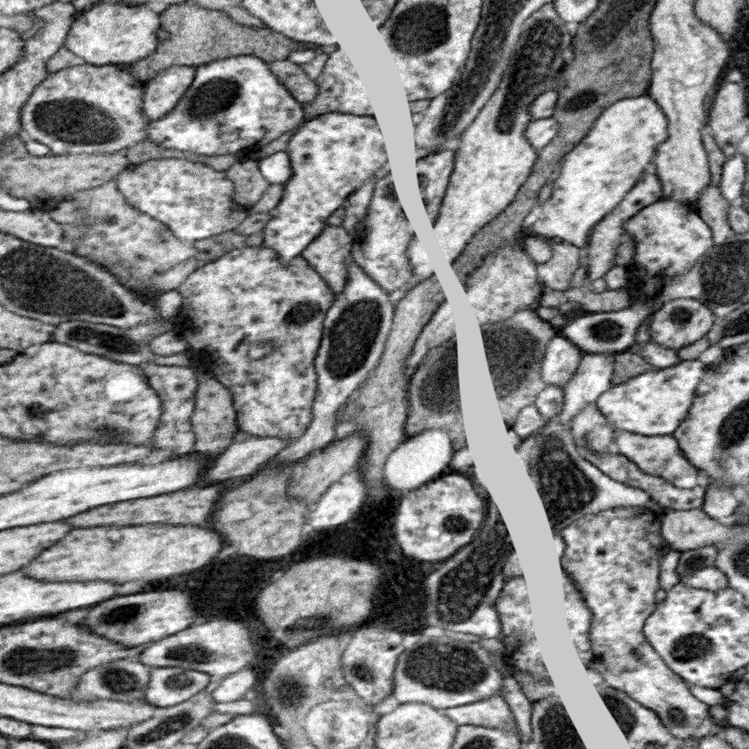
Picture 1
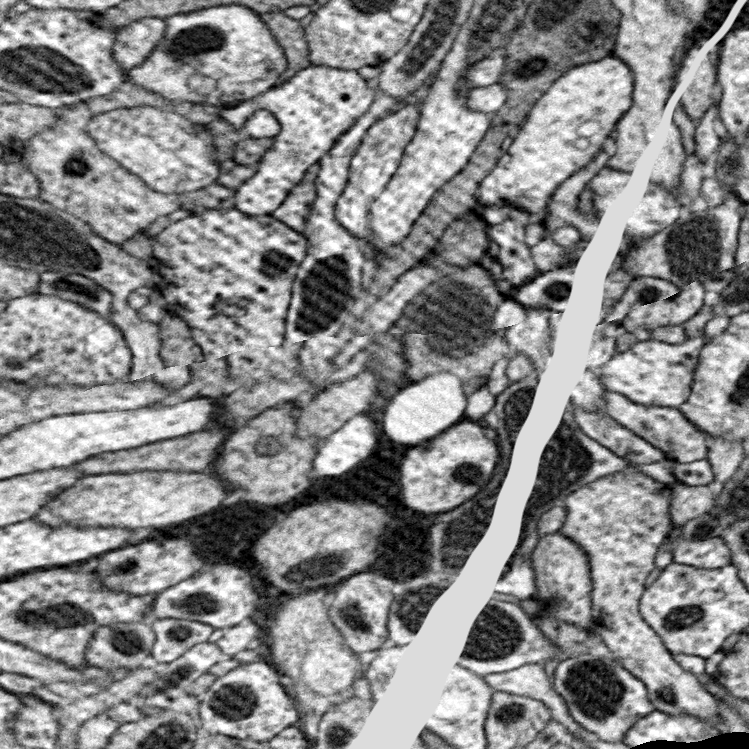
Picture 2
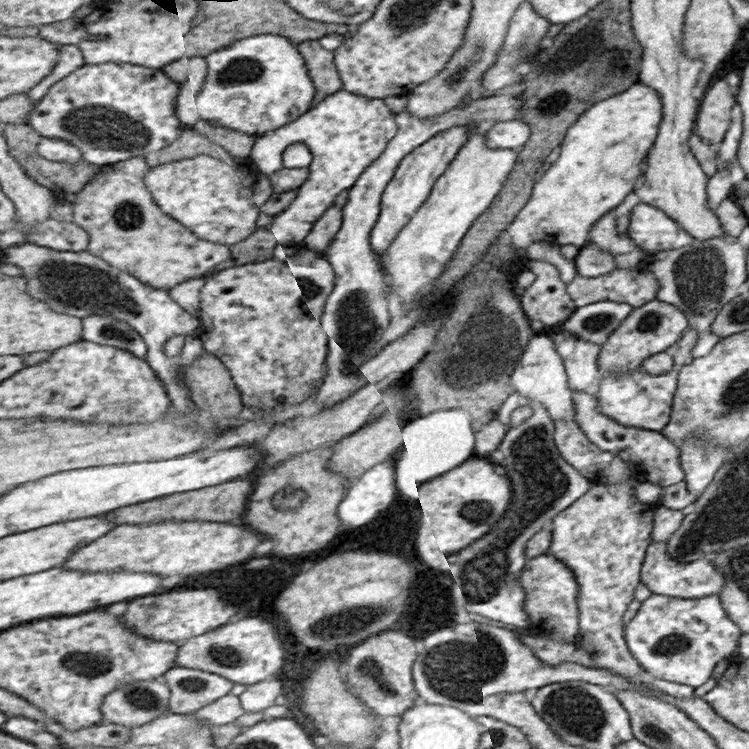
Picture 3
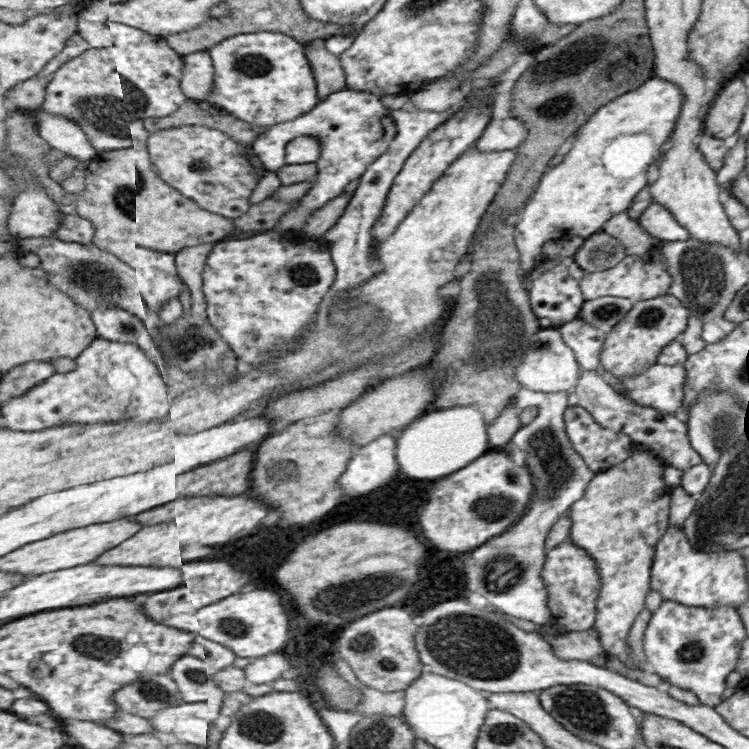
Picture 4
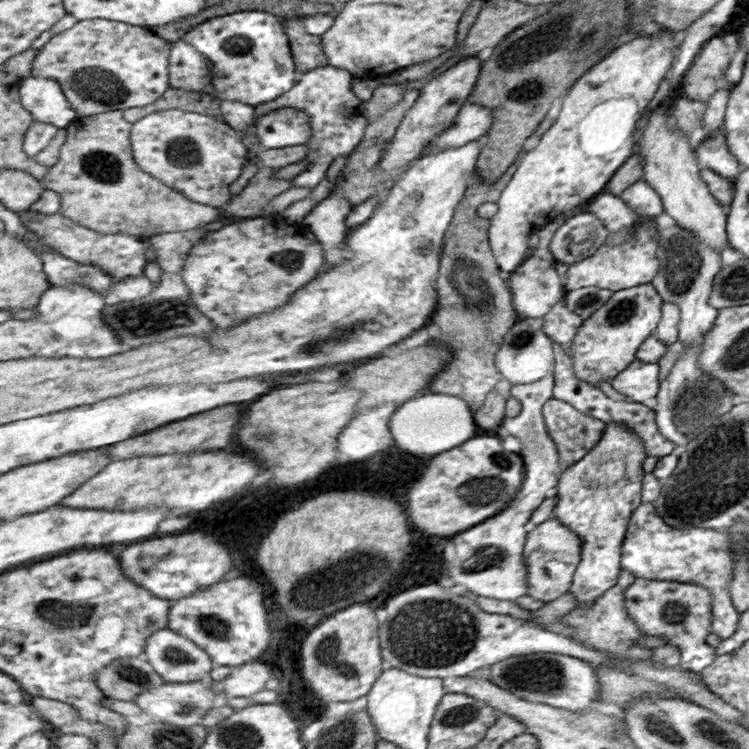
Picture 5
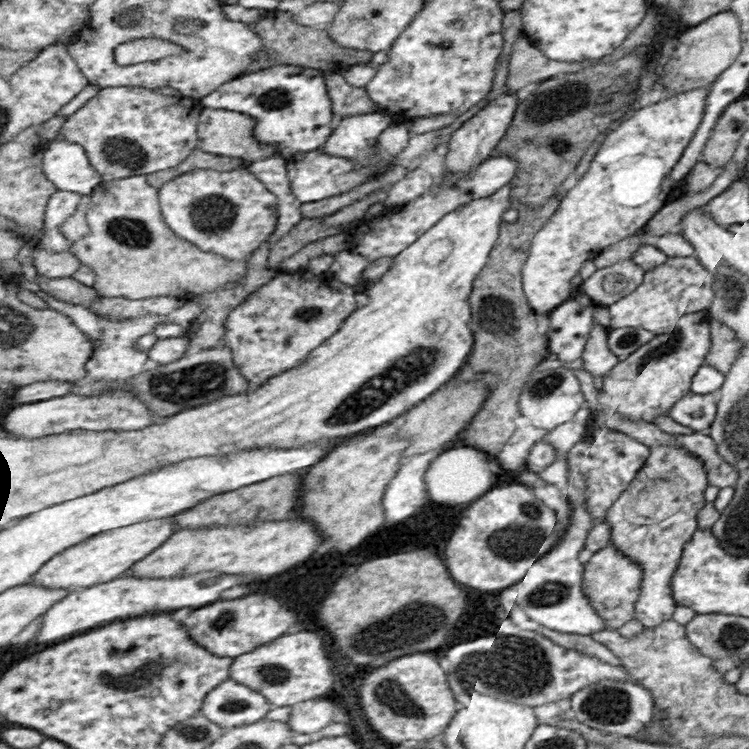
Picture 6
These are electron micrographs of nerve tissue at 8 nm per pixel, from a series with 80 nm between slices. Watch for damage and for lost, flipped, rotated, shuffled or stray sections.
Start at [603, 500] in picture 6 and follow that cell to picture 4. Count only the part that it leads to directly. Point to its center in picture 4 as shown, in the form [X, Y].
[601, 449]

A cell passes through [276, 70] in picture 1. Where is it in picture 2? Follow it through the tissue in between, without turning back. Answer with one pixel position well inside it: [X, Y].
[293, 34]

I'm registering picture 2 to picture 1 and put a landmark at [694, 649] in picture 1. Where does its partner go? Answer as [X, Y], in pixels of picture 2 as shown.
[685, 620]

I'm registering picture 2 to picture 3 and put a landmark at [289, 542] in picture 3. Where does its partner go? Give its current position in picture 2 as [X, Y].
[271, 486]

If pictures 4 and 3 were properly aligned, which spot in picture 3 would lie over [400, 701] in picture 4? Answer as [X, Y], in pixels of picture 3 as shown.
[400, 730]

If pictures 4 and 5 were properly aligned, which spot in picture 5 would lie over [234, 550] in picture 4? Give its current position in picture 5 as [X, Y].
[205, 524]

